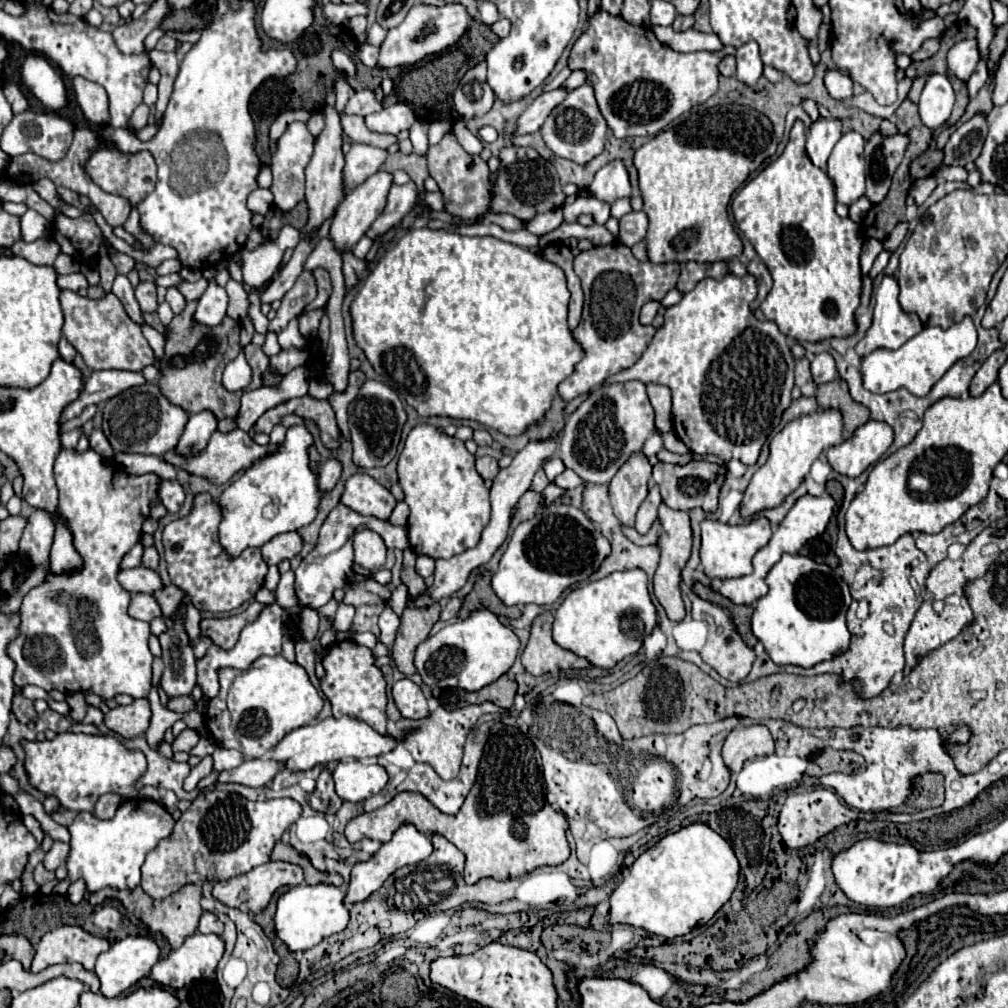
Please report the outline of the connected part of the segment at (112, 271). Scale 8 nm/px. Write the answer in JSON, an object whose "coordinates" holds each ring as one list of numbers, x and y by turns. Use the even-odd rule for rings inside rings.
{"coordinates":[[101,245,99,252,100,284,106,295,102,300,90,300,90,298,78,296,72,290,62,290,60,292,60,304,64,310,62,336,80,352,80,356,84,358,84,364,90,370,124,368,124,370,132,370,132,372,142,372,146,366,156,364,154,352,152,352,148,340,144,338,140,326,126,316,120,300,112,294,111,287,117,271,107,254,106,245]]}

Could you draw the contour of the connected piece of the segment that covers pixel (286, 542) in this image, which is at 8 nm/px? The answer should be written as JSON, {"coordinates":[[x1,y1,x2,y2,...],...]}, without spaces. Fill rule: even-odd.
{"coordinates":[[284,532,274,536,270,542,262,546,262,558,266,560,268,566,280,564,282,560,294,558,302,550,302,538,298,532]]}

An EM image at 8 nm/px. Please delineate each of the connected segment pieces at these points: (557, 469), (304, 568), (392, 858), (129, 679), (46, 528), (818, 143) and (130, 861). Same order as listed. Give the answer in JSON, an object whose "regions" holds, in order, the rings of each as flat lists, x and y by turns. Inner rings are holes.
{"regions":[[[552,456,546,464,544,464,544,472,546,472,546,476,548,476,548,480,554,480,558,474,562,474,566,470,566,466,564,466,564,462,558,458,558,456]],[[338,504,328,518,324,520,322,528,320,528,320,536,318,542,314,546,314,550,302,560,302,564,296,570,296,584,294,584,294,592,296,598,302,606,318,610,320,606,324,606,326,602,330,602,332,592,336,588,344,588,346,586,346,576,354,574,352,572,352,536,354,536,358,528,362,526,374,530,382,536,384,543,389,549,405,550,410,547,408,542,408,530,406,526,394,526,388,520,378,520,374,516,362,516,358,512,354,512,352,508]],[[402,824,390,842,384,842,380,846,380,850,366,862,358,862,352,868,352,878,348,884,348,894,344,898,344,904,354,904,354,902,362,902,366,900,372,892,376,892,390,874,394,874,398,868,406,866,406,864,416,864,422,862,424,858,428,858,432,852,432,842,428,840,426,834,422,834,418,828,414,828,412,824]],[[62,448,60,454,56,456,54,462,54,478,58,484,59,503,58,510,62,512,62,516,66,516,66,522,70,524,70,530,74,532,74,546,78,548,78,552,82,552,82,558,86,560,86,568,82,568,82,572,78,572,78,576,70,576,70,580,66,580,66,576,58,576,58,580,54,580,54,576,50,576,48,572,48,580,34,588,22,602,22,636,18,636,18,640,14,640,14,644,10,644,10,656,12,660,18,664,16,672,14,672,14,682,16,686,26,686,26,684,36,684,40,688,44,688,46,692,50,690,60,690,60,692,94,692,98,696,102,696,104,700,114,698,116,694,128,694,132,698,146,698,150,688,152,688,152,652,148,648,148,636,150,636,150,624,142,622,142,620,134,620,128,616,128,604,130,604,130,594,118,584,116,574,120,570,118,560,122,560,122,556,136,544,140,542,142,536,142,522,148,518,150,514,150,502,158,498,156,490,158,490,158,482,160,478,154,474,146,474,146,476,130,476,126,472,122,472,116,464,106,462,98,452,94,452,92,448,88,448,86,452,76,452,74,448]],[[36,510,28,516,22,540,20,540,20,552,28,552,32,558,32,568,38,564,46,566,46,556,50,554,50,540,54,538,54,520,46,516,46,512]],[[818,118,816,122,812,122,810,130,808,130,808,142,806,142,806,152,810,156,810,160,820,166,826,168,826,160,834,148,834,144,840,140,842,136,841,120,830,118]],[[126,800,122,802,122,806,118,808,116,816,112,820,98,820,94,818,90,812,80,812,72,826,68,828,70,832,70,854,68,854,68,860,66,860,66,870,68,870,68,878,72,882,76,882,78,878,82,878,86,882,86,888,88,892,96,892,104,886,110,886,110,888,118,888,118,890,128,890,128,888,136,888,140,884,140,866,144,864,144,858,146,854,156,848,156,844,170,836,174,828,174,818,166,812,164,808,164,816,156,816,156,814,150,814,144,806,142,806,142,800]]]}

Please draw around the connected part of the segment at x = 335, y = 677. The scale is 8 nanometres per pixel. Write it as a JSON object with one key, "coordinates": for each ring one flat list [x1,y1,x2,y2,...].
{"coordinates":[[338,642,328,648,328,654,322,660,326,676,320,680,322,692,332,702,334,718,352,716,370,724,376,732,386,734,386,680,380,668,374,666,372,650,356,646,354,642]]}

